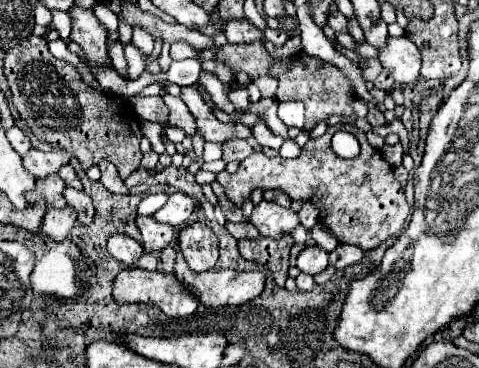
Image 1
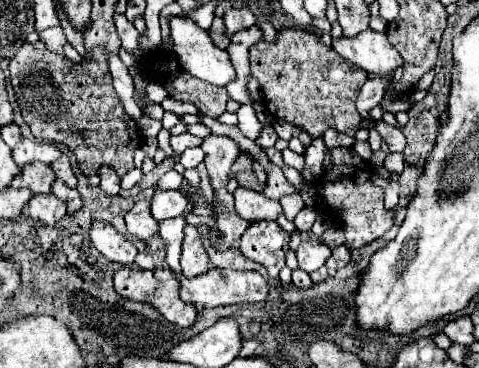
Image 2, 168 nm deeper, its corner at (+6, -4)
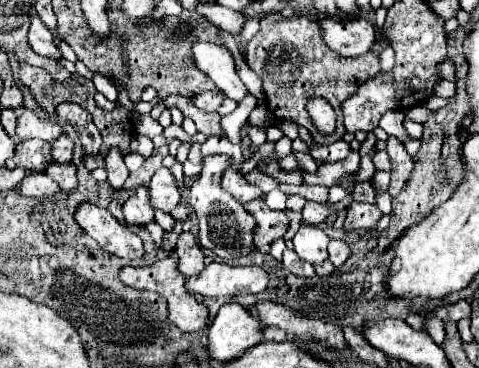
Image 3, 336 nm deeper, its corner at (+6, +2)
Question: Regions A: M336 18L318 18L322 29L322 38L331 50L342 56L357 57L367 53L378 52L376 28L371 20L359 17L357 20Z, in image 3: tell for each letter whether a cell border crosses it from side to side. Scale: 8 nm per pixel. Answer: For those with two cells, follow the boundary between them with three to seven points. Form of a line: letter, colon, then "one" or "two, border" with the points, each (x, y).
A: one

